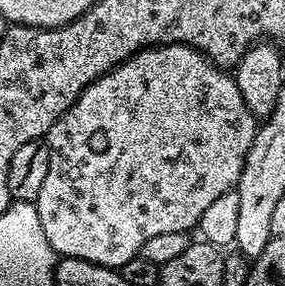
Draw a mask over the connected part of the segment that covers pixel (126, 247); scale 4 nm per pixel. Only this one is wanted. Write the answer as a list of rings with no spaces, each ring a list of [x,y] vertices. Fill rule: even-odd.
[[[159,44],[152,48],[143,48],[96,82],[89,84],[77,102],[52,125],[44,137],[46,145],[50,147],[50,161],[48,175],[40,185],[36,203],[40,226],[44,230],[44,238],[48,238],[48,246],[52,246],[52,250],[62,258],[80,258],[84,262],[120,270],[124,262],[128,262],[128,258],[141,253],[148,238],[156,238],[156,234],[169,234],[172,230],[190,232],[197,229],[204,210],[208,210],[208,206],[212,206],[212,202],[216,202],[220,194],[231,191],[237,185],[244,170],[244,158],[254,141],[255,131],[256,118],[248,110],[248,106],[244,106],[244,98],[240,98],[240,90],[233,75],[216,67],[205,52],[190,48],[187,44]]]

